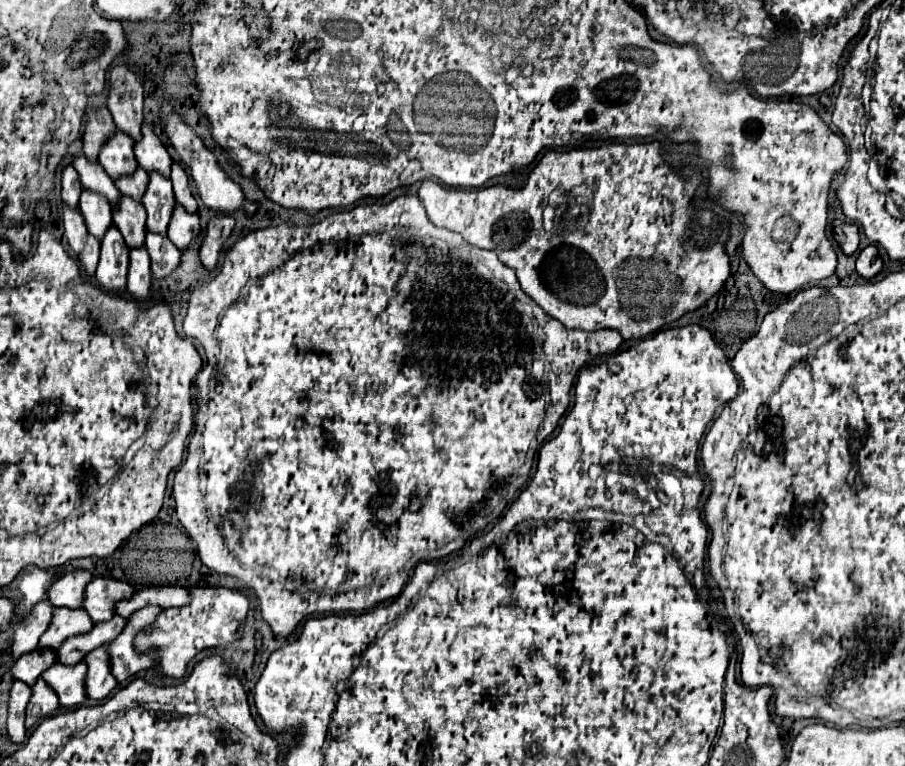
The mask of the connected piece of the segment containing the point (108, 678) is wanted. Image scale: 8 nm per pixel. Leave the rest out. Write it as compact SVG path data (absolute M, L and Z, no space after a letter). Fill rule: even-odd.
M109 644L93 650L85 662L89 662L89 678L87 678L87 688L89 688L89 698L93 700L103 700L107 698L115 688L117 688L117 678L111 672L111 656L107 656L109 652Z

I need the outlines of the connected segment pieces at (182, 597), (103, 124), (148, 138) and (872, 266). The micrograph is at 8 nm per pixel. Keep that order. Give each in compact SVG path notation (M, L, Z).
M161 586L161 588L145 588L135 592L133 598L123 600L117 604L117 614L129 618L131 614L135 614L137 610L145 608L145 606L161 606L161 608L169 608L169 606L185 606L187 602L191 602L191 594L189 588L185 586Z
M97 108L91 114L85 126L85 134L83 134L83 140L85 140L83 152L89 162L97 162L101 148L113 136L113 132L115 132L115 122L111 118L111 112L107 108Z
M143 126L143 138L135 142L135 158L143 170L159 172L165 178L171 176L173 158L149 126Z
M867 246L857 256L857 272L863 278L873 278L883 270L883 260L875 246Z

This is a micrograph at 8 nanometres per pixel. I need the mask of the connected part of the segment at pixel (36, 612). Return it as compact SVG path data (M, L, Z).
M49 600L39 602L29 616L25 616L19 626L15 628L13 634L13 644L11 644L11 654L13 658L19 658L25 652L31 652L37 648L41 634L45 634L45 630L49 628L51 620L53 620L53 604Z

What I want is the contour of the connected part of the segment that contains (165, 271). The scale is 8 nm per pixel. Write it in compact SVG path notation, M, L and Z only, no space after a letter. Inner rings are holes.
M147 234L145 248L151 256L151 272L155 278L167 278L181 262L181 252L159 234Z

